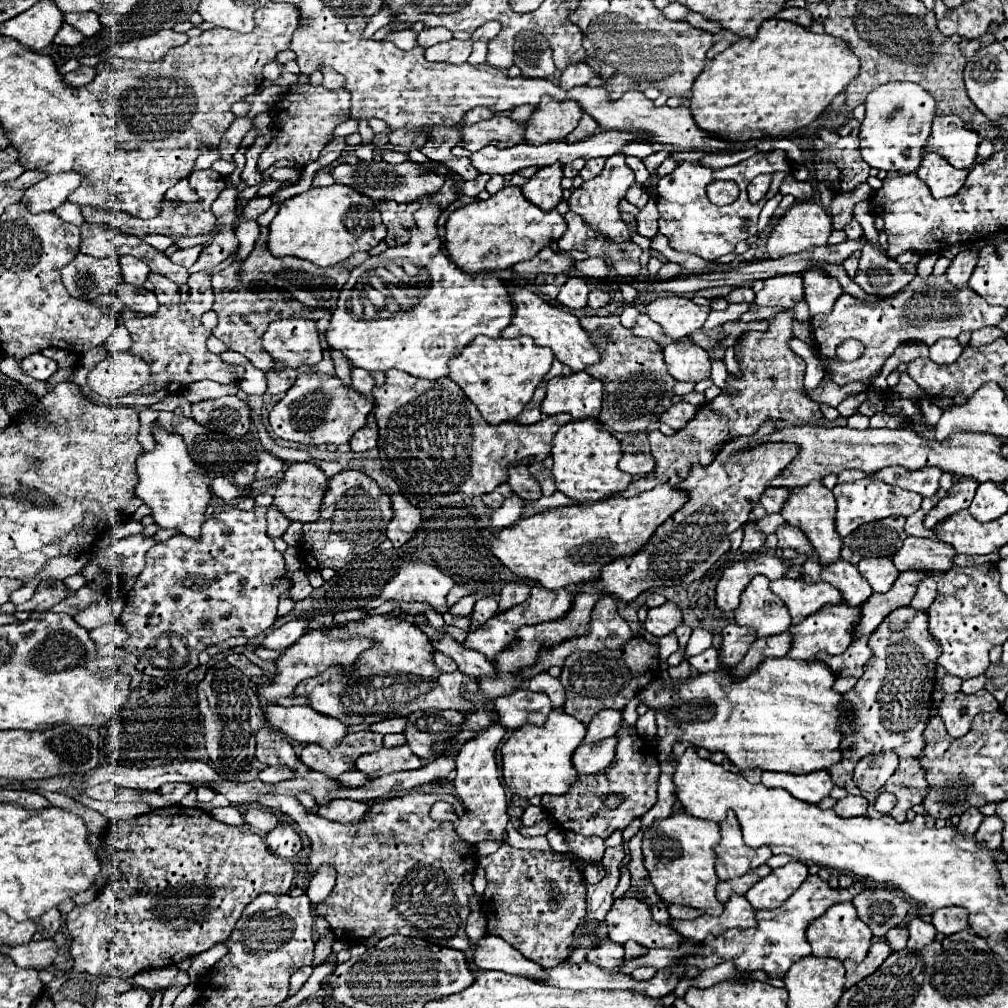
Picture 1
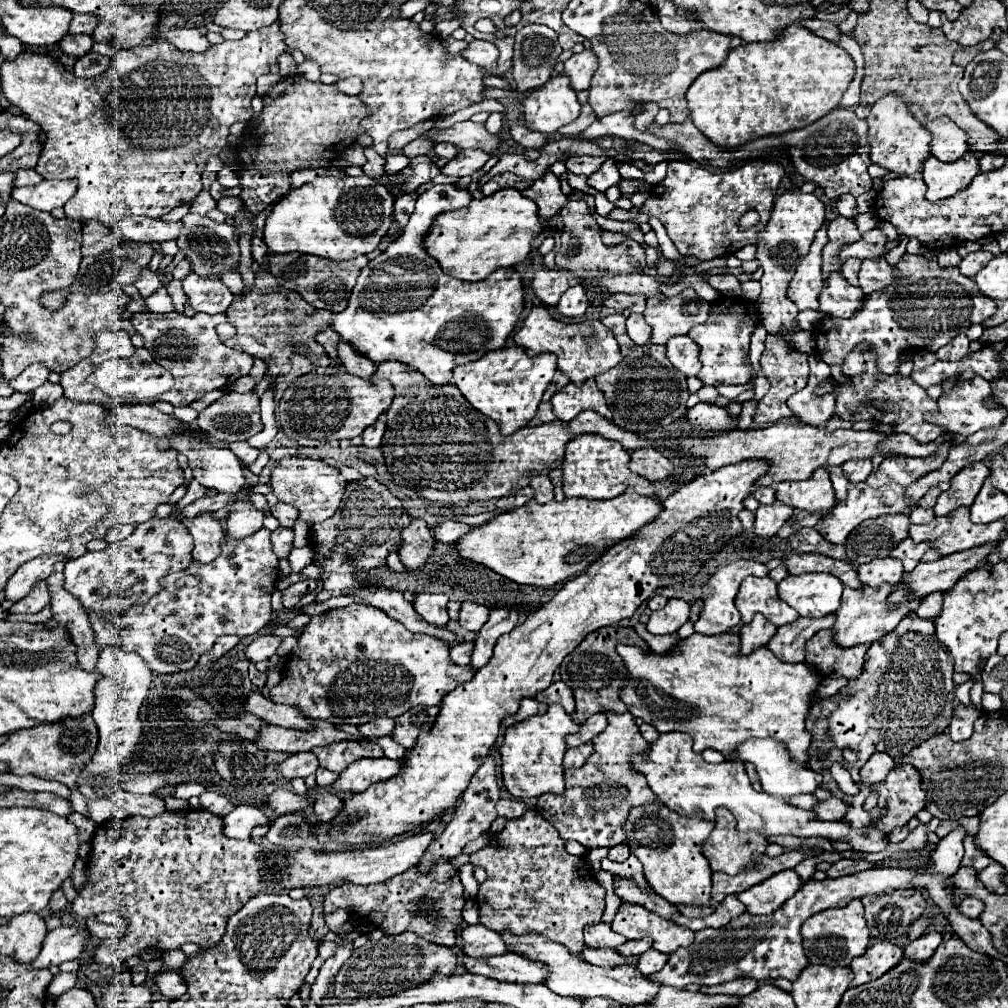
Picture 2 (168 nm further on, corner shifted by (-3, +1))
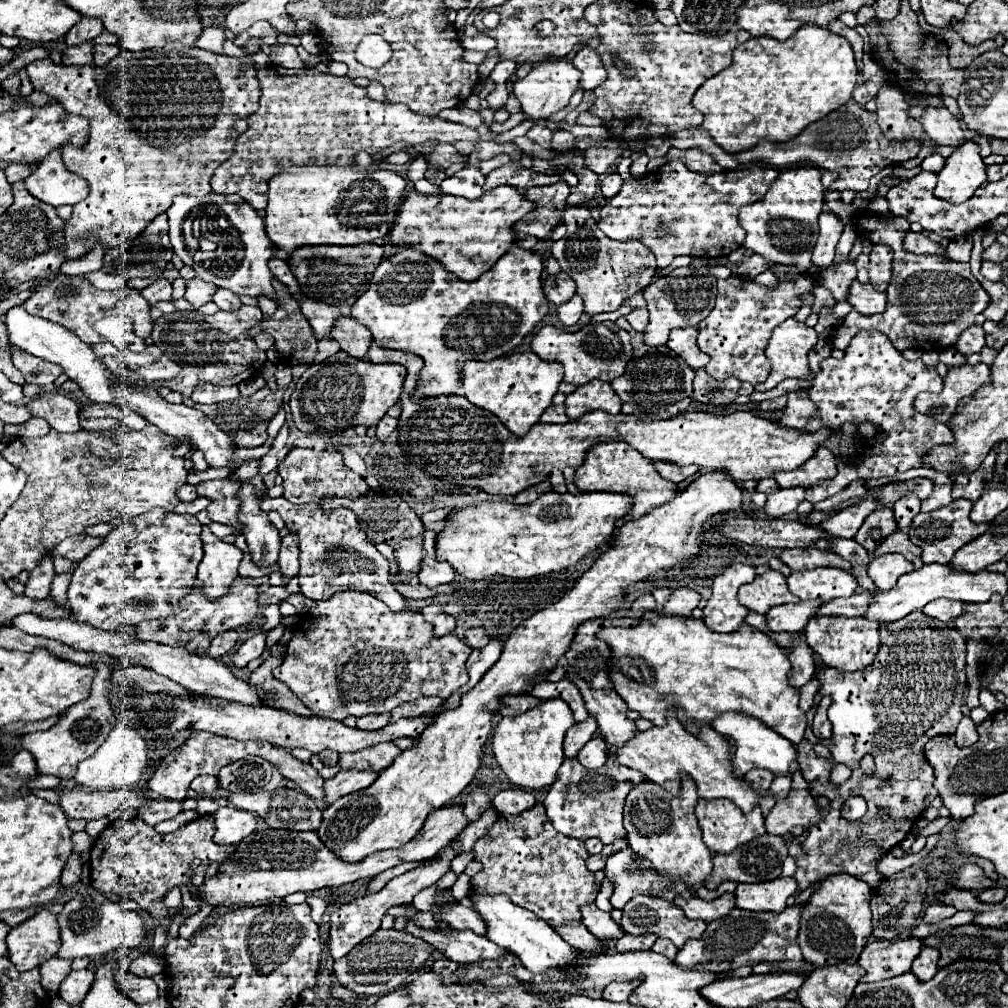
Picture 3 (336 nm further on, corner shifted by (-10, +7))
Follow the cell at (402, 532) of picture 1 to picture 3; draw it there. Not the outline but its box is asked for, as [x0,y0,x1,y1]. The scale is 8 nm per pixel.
[418,530,456,588]

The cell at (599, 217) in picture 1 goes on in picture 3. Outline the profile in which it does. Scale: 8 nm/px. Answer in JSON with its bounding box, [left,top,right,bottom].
[552,206,656,316]

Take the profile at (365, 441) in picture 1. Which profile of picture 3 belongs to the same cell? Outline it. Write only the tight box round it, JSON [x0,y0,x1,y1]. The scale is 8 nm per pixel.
[376,416,398,440]

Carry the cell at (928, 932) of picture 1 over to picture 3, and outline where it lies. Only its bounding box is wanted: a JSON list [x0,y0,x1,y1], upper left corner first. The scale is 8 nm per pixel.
[912,948,940,982]

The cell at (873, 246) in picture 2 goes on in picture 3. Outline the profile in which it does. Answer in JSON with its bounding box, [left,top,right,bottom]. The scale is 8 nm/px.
[904,232,950,260]

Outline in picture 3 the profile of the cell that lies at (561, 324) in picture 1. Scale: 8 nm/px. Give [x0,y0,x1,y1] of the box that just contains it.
[532,322,632,386]

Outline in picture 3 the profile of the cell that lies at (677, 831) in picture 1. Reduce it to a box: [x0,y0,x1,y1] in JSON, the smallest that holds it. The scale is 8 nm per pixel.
[624,774,712,888]

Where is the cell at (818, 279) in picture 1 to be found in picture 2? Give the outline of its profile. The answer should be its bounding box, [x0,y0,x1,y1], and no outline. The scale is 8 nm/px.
[819,272,863,318]

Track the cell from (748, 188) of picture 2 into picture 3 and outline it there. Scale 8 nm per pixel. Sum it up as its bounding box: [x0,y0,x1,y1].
[596,160,778,268]

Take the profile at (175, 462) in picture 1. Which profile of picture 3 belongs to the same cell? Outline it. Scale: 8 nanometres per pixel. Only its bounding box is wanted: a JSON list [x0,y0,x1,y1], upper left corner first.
[198,526,242,600]

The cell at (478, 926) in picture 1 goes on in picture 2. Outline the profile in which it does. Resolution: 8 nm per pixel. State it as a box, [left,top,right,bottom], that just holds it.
[463,900,479,926]

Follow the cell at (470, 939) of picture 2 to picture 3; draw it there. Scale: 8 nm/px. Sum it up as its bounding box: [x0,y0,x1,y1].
[440,902,484,934]

